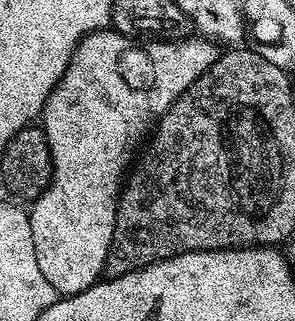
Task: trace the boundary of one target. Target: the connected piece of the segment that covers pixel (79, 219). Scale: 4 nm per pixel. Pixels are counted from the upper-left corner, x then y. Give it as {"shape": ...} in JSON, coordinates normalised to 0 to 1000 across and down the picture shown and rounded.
{"shape":[[[386,87],[319,93],[315,103],[295,106],[268,128],[247,174],[234,187],[234,199],[220,212],[220,224],[207,237],[200,265],[180,274],[180,287],[159,302],[159,321],[146,330],[139,389],[159,427],[166,474],[173,477],[173,564],[146,589],[139,611],[115,620],[98,642],[125,835],[139,835],[139,860],[153,860],[153,872],[166,872],[166,885],[180,885],[190,919],[271,916],[353,863],[369,773],[383,748],[383,710],[390,707],[390,664],[403,645],[403,607],[424,567],[424,545],[434,539],[437,520],[464,480],[458,452],[471,439],[481,445],[502,427],[505,396],[536,383],[556,349],[600,312],[600,299],[614,299],[614,287],[627,287],[627,274],[641,274],[641,262],[654,262],[654,249],[678,243],[742,184],[746,165],[746,146],[732,134],[685,112],[637,112],[617,125],[512,125],[488,137],[481,128],[427,118],[420,106],[397,103]]]}

